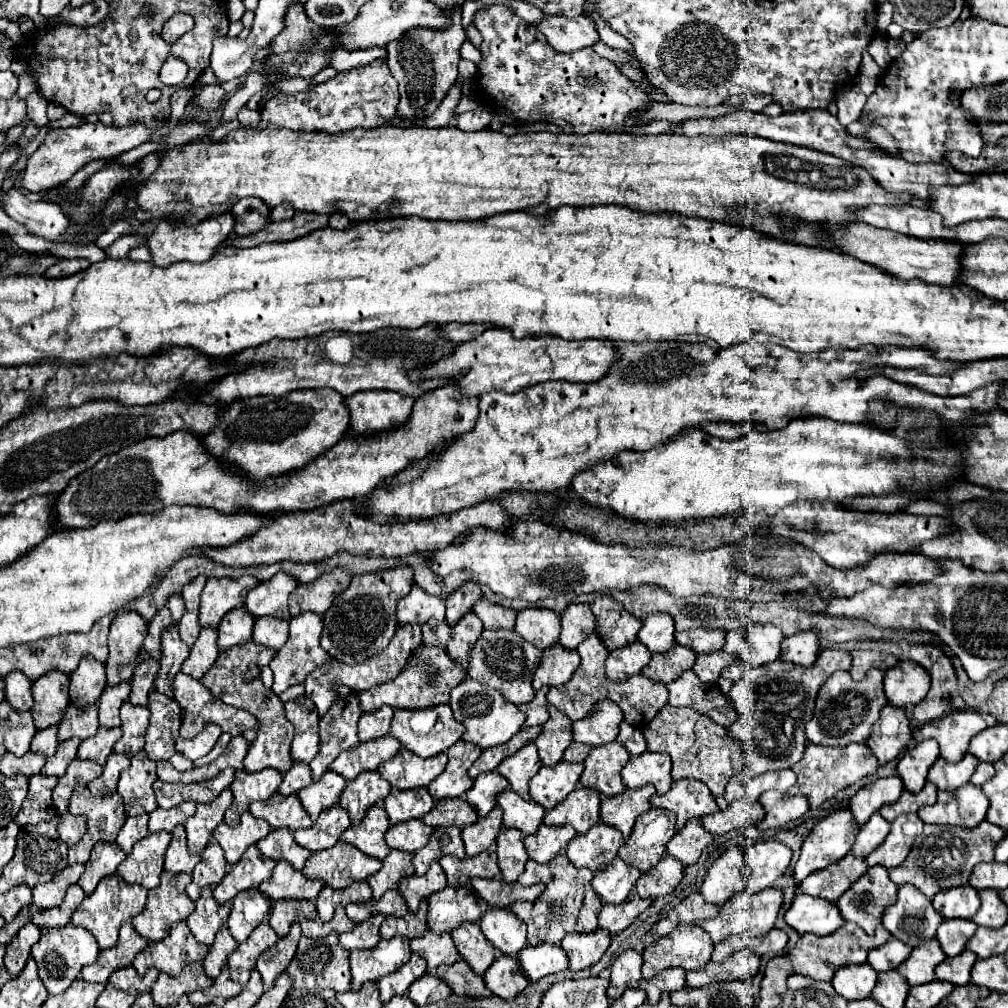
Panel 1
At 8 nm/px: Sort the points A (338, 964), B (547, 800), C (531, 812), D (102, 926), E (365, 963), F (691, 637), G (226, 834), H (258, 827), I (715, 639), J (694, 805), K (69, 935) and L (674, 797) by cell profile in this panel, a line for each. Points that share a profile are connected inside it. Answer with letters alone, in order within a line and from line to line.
A
B
C
D
E
F I
G H
J L
K

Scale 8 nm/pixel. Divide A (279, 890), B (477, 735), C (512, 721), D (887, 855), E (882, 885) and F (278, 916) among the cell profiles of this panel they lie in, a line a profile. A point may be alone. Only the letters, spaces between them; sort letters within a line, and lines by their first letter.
A
B C
D
E
F

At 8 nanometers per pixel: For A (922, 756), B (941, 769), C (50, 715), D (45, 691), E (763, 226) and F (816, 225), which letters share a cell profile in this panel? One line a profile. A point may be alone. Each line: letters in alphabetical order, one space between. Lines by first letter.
A
B
C D
E F

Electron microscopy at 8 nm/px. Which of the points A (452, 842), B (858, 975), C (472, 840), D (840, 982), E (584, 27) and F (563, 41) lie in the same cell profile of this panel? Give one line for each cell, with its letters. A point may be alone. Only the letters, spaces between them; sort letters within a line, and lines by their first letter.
A
B D
C
E F

